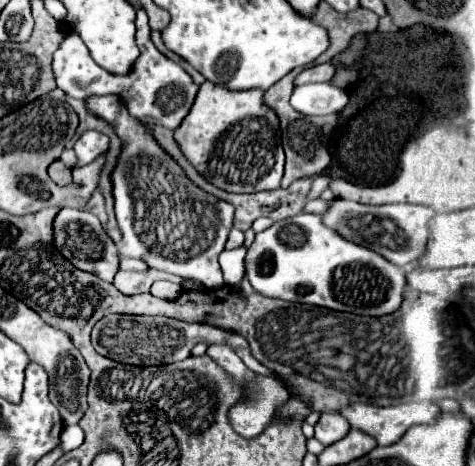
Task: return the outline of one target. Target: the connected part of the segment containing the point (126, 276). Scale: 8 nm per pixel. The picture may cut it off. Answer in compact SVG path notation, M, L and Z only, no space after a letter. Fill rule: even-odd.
M149 268L148 273L119 270L114 277L113 285L123 293L143 293L149 291L151 283L159 279L174 279L174 276L153 268Z

